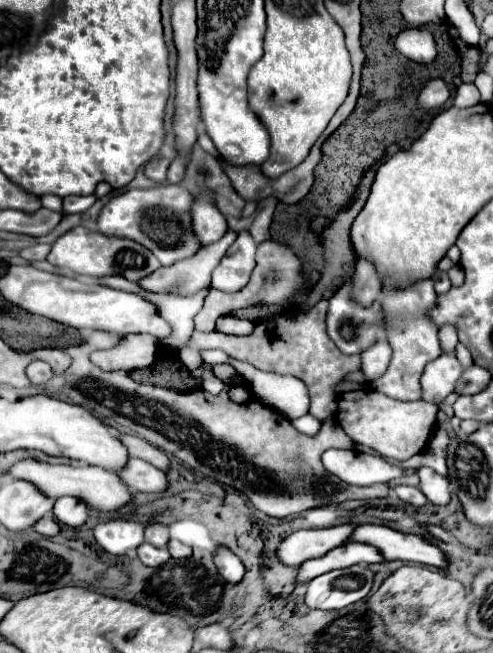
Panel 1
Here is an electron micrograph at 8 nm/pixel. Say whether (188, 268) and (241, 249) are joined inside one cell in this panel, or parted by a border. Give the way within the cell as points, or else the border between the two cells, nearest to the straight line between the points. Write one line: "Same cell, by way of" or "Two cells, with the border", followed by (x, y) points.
Two cells, with the border (211, 288), (212, 272), (215, 270), (215, 267), (219, 266), (229, 247), (237, 240), (238, 234)

